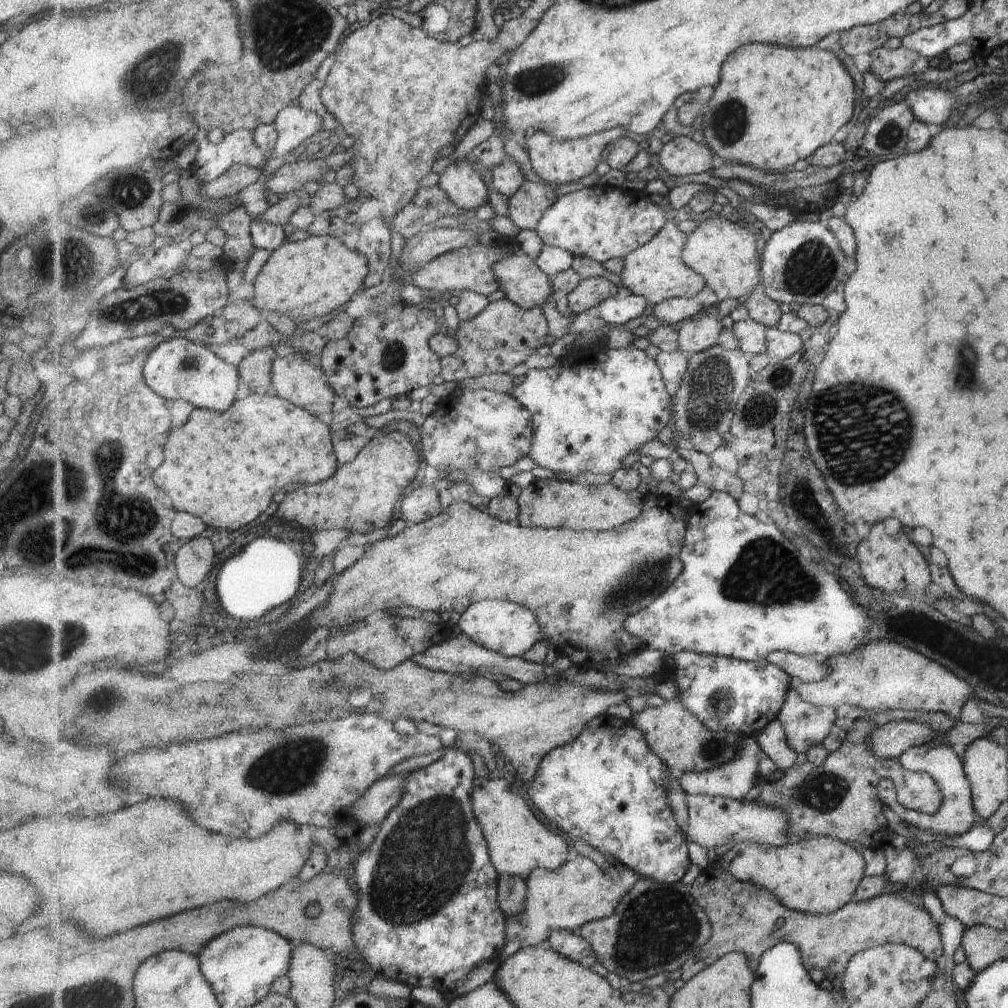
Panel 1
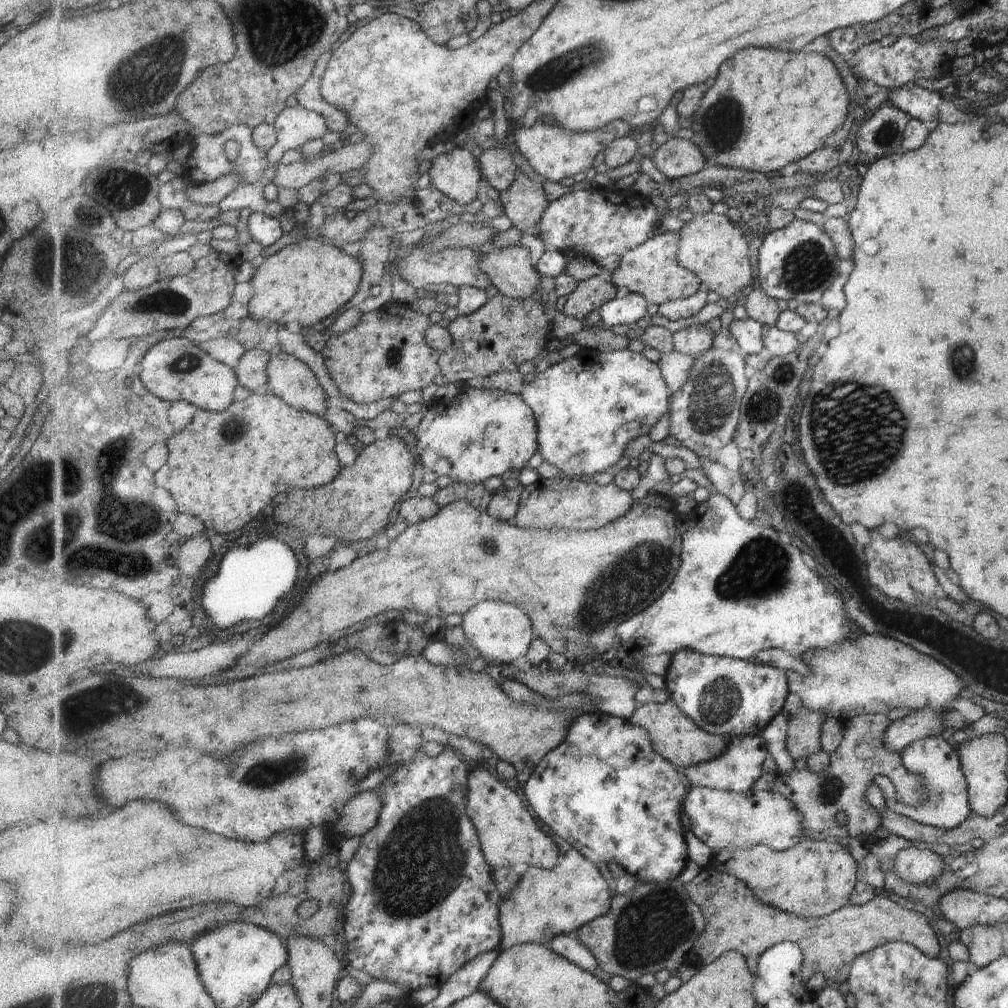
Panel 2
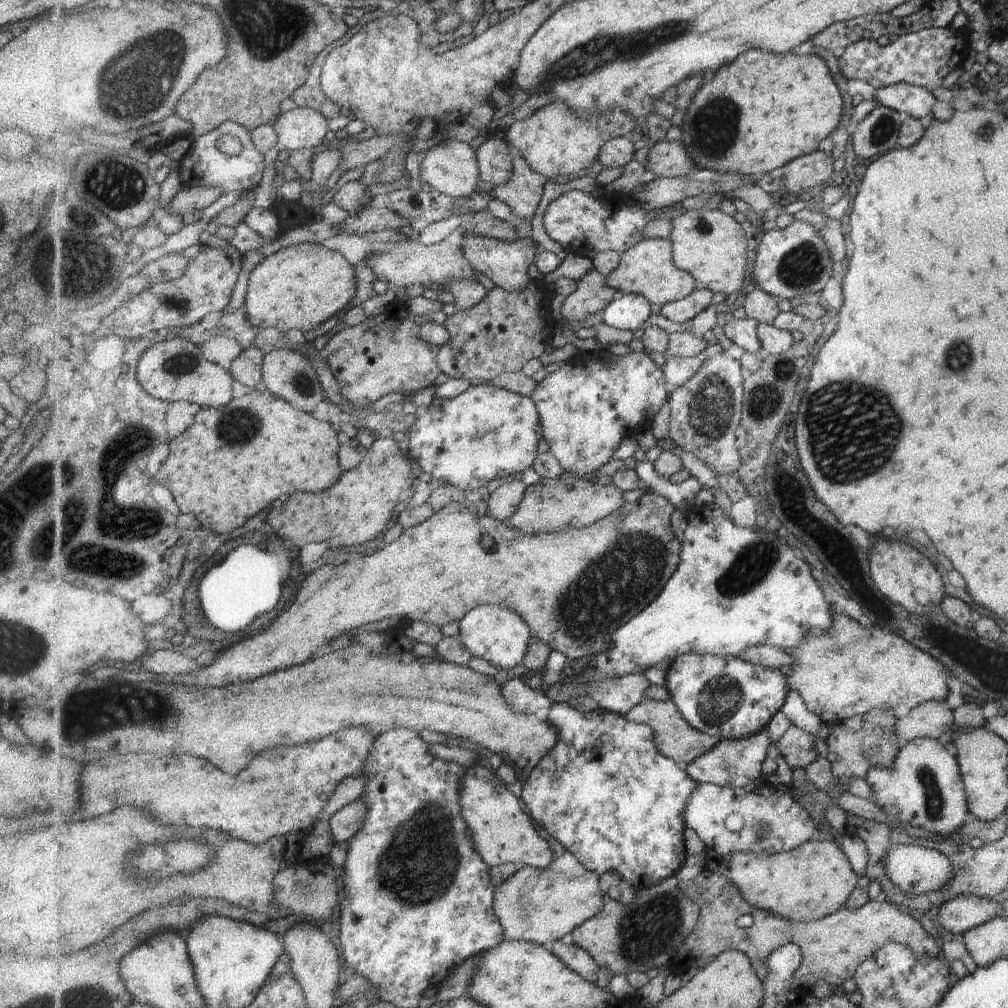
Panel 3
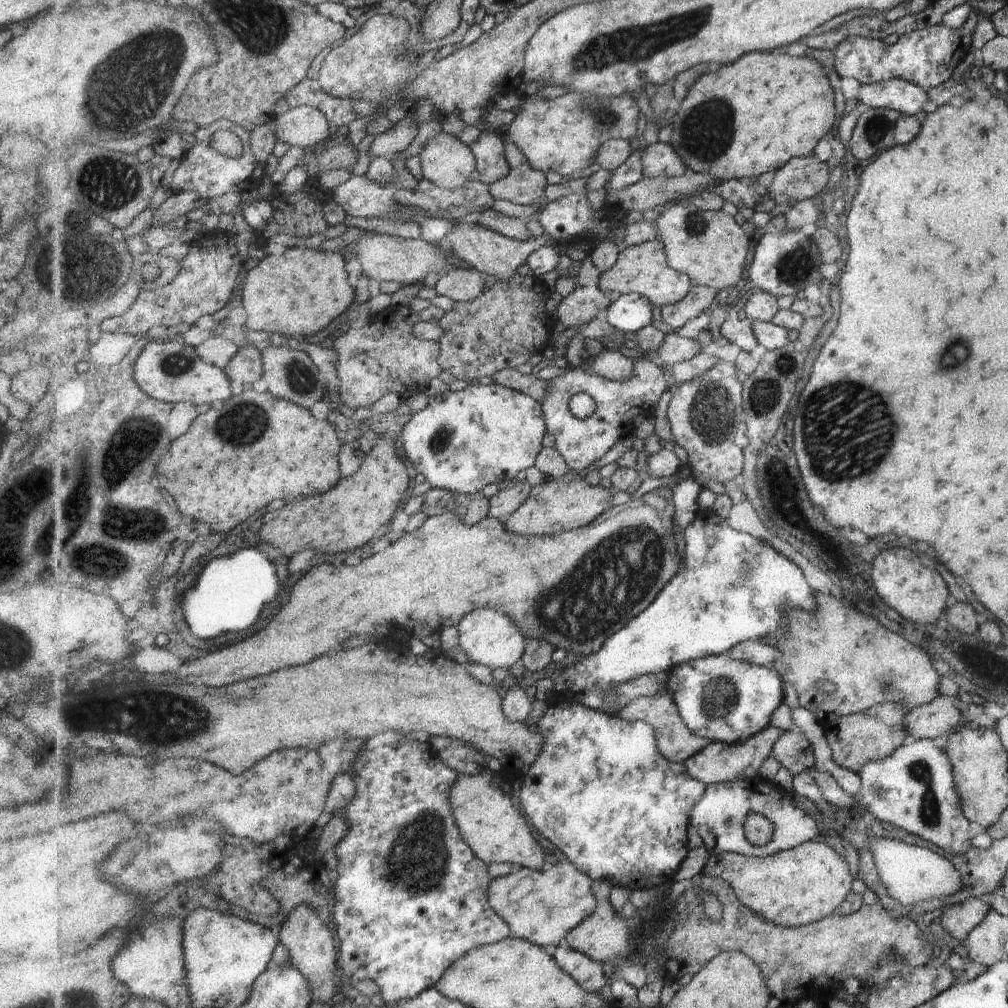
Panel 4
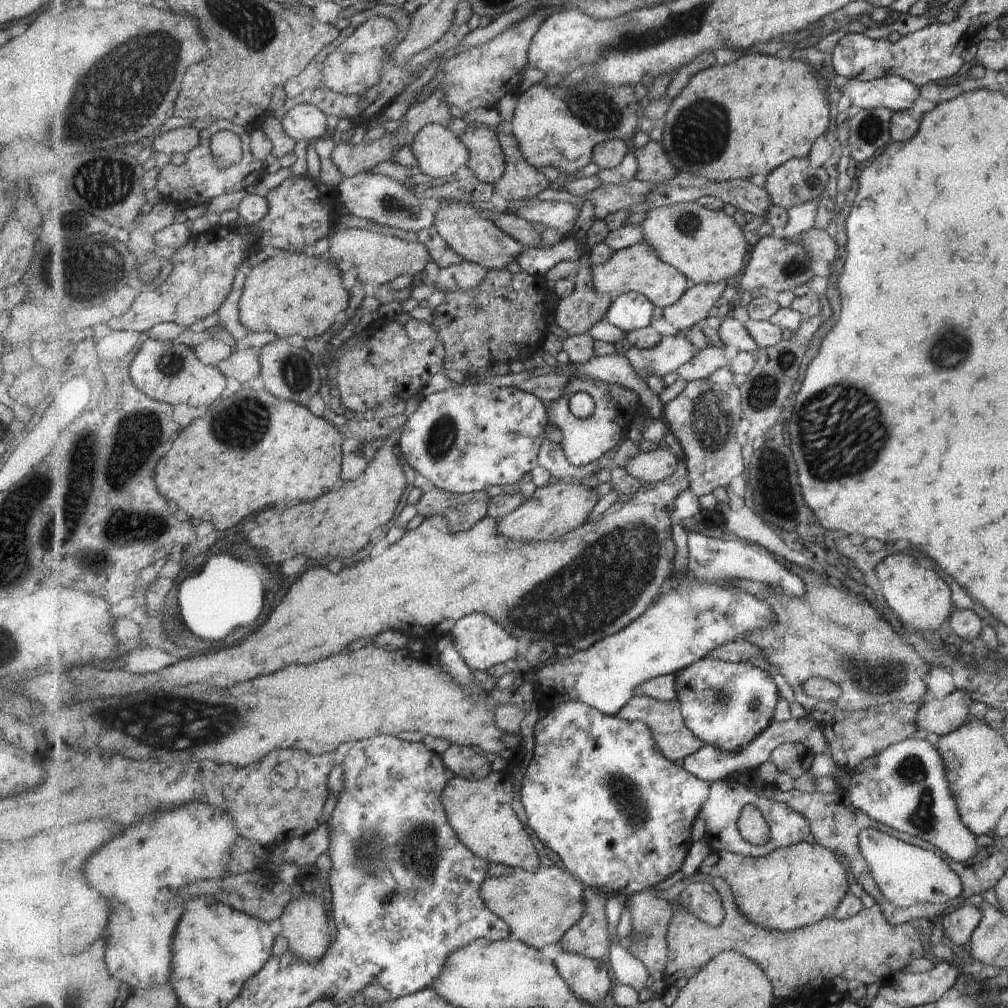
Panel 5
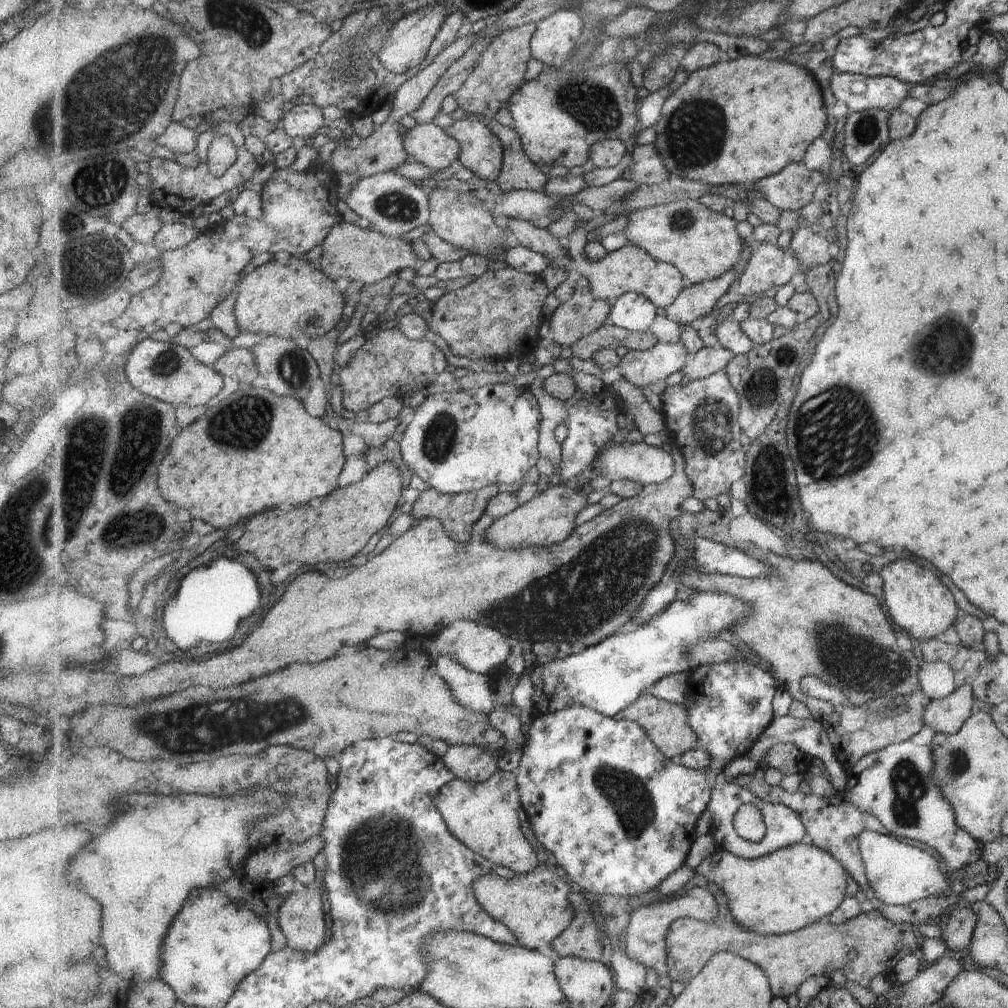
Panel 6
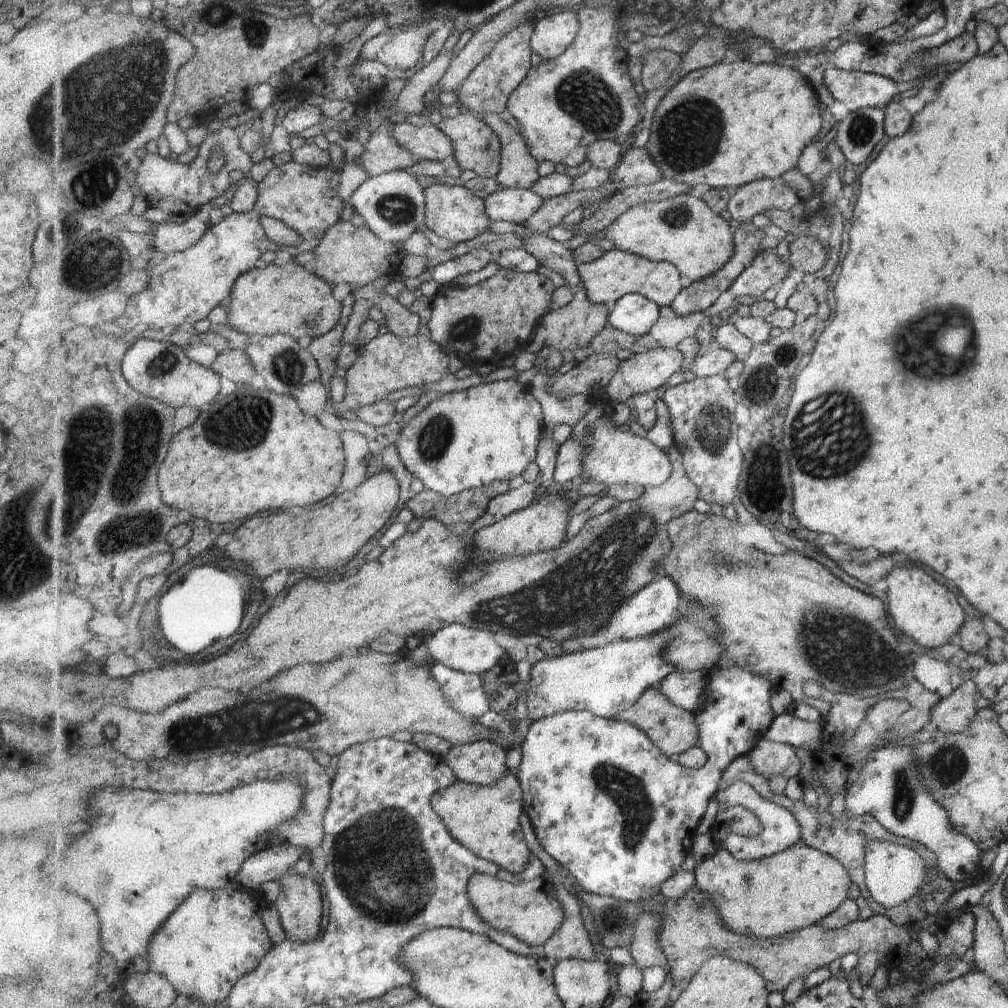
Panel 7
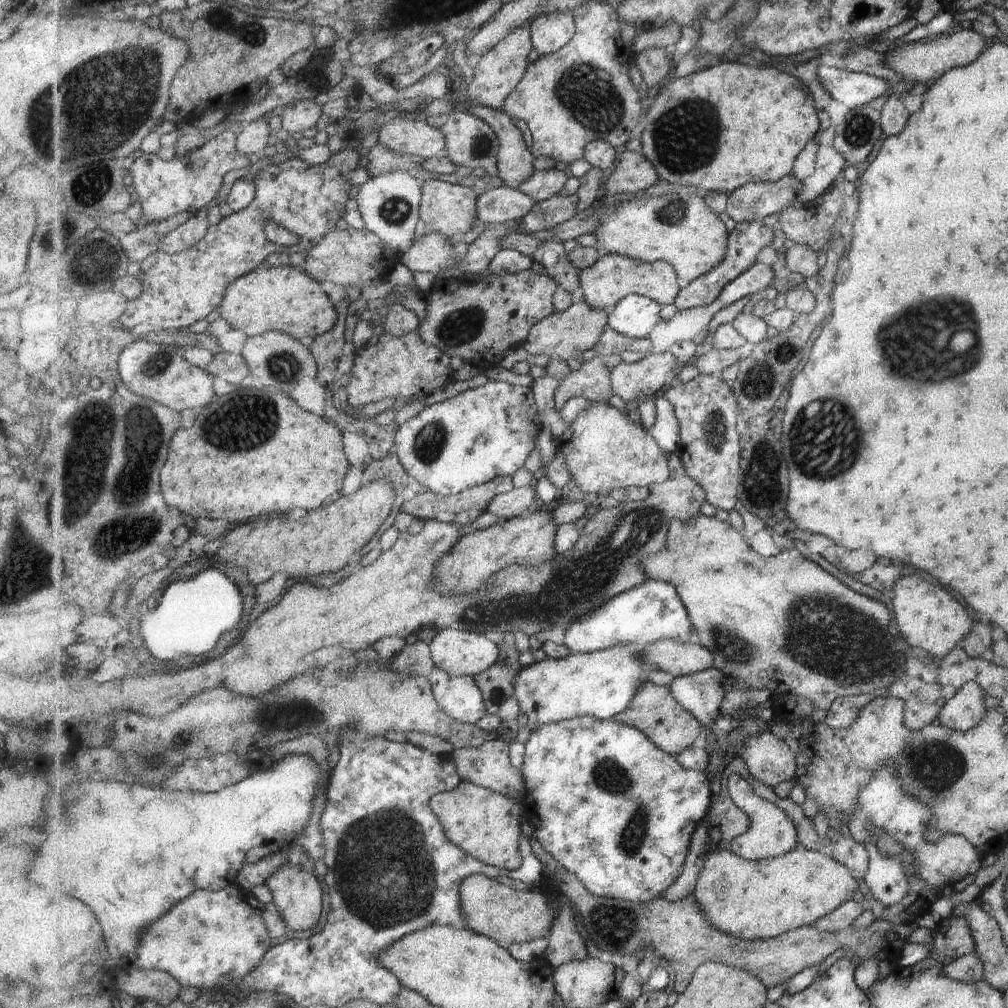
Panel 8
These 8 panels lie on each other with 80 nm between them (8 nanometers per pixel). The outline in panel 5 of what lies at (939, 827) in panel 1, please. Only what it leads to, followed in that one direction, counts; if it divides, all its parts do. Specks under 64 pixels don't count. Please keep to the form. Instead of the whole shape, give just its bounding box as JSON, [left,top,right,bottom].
[844,737,978,863]

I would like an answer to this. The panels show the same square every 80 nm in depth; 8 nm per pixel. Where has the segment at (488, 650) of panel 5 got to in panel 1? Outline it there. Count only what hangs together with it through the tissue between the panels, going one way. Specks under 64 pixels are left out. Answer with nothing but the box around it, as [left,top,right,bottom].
[459,600,542,657]

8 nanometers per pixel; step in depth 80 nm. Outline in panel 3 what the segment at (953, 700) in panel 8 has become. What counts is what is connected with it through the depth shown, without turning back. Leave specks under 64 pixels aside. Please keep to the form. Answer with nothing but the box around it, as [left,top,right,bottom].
[894,701,952,744]

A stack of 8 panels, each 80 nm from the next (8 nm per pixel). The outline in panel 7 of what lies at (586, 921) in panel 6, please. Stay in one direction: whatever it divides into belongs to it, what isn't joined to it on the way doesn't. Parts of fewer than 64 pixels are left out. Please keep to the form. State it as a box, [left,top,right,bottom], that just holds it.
[544,885,601,964]

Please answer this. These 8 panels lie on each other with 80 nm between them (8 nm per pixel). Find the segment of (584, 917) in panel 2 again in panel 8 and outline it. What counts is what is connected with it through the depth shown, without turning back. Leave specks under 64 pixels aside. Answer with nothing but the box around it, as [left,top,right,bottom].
[460,874,557,948]

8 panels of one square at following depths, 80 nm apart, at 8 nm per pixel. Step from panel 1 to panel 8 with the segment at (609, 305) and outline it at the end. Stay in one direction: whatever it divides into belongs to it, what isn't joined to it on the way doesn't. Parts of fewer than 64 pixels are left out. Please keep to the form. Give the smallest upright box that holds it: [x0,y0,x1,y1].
[608,295,663,339]

